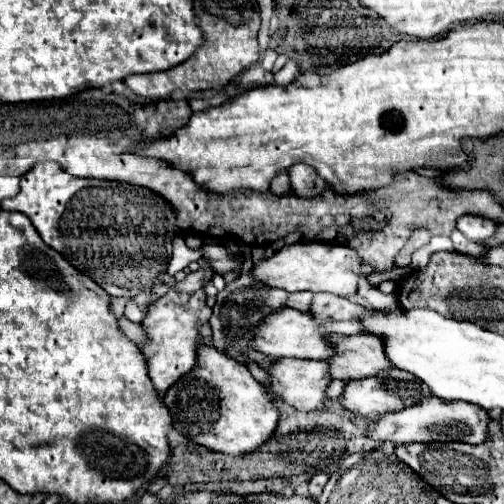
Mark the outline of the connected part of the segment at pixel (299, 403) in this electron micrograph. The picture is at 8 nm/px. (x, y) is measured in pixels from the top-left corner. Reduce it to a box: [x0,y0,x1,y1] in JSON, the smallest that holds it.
[267,360,331,410]

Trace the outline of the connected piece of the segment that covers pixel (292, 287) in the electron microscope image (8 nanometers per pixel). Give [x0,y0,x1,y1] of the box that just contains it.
[253,242,363,298]

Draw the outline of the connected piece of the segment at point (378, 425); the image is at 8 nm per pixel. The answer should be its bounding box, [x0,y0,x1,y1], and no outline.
[365,396,489,444]

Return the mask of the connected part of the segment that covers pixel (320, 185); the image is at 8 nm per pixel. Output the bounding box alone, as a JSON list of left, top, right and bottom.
[289,164,325,198]

